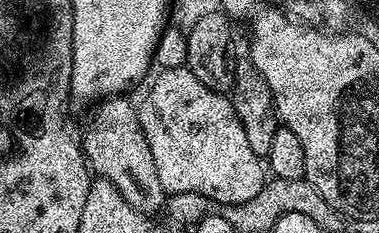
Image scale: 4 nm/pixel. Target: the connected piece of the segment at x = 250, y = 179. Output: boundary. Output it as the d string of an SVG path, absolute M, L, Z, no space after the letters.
M186 65L161 70L158 75L153 87L146 92L145 99L139 102L137 114L143 135L151 148L155 168L158 169L159 183L166 195L199 192L223 204L243 204L245 200L251 200L251 196L259 196L267 181L267 170L262 159L251 152L247 136L243 132L243 124L239 124L239 116L235 116L232 101L226 95L207 88L207 84L198 80L195 72L191 72Z

